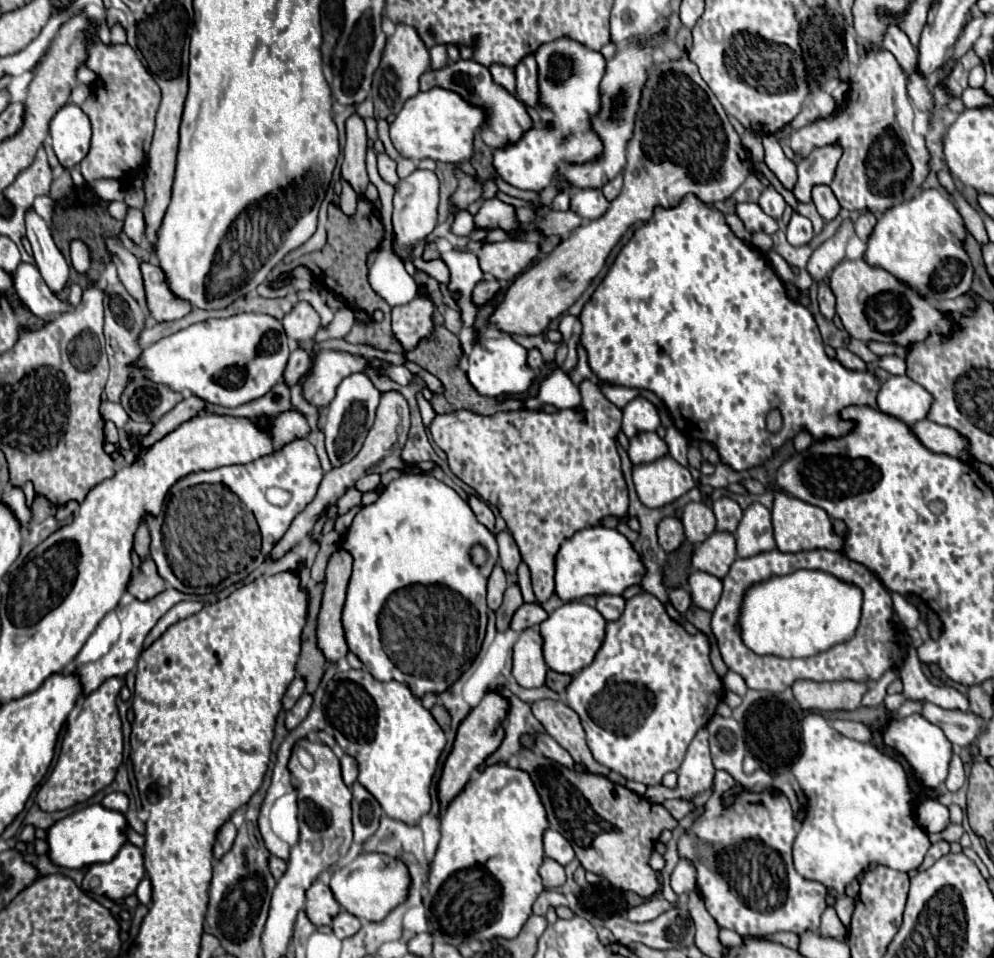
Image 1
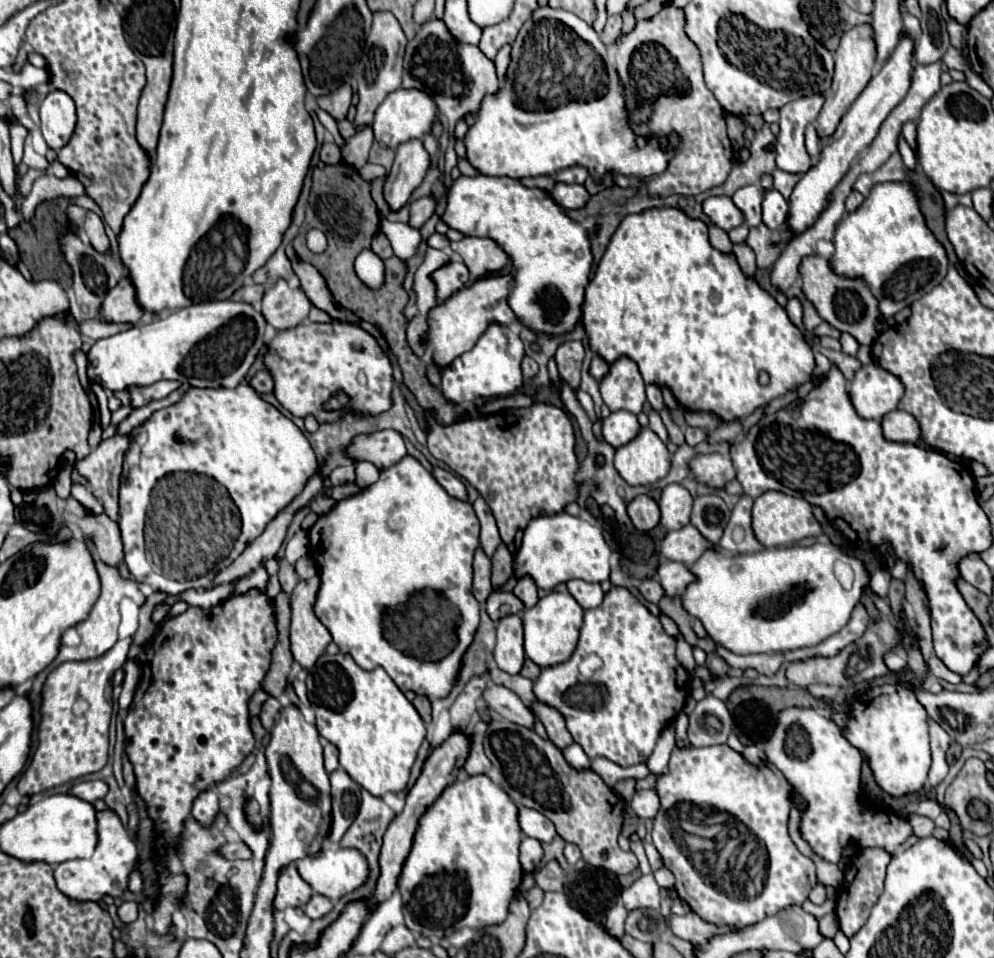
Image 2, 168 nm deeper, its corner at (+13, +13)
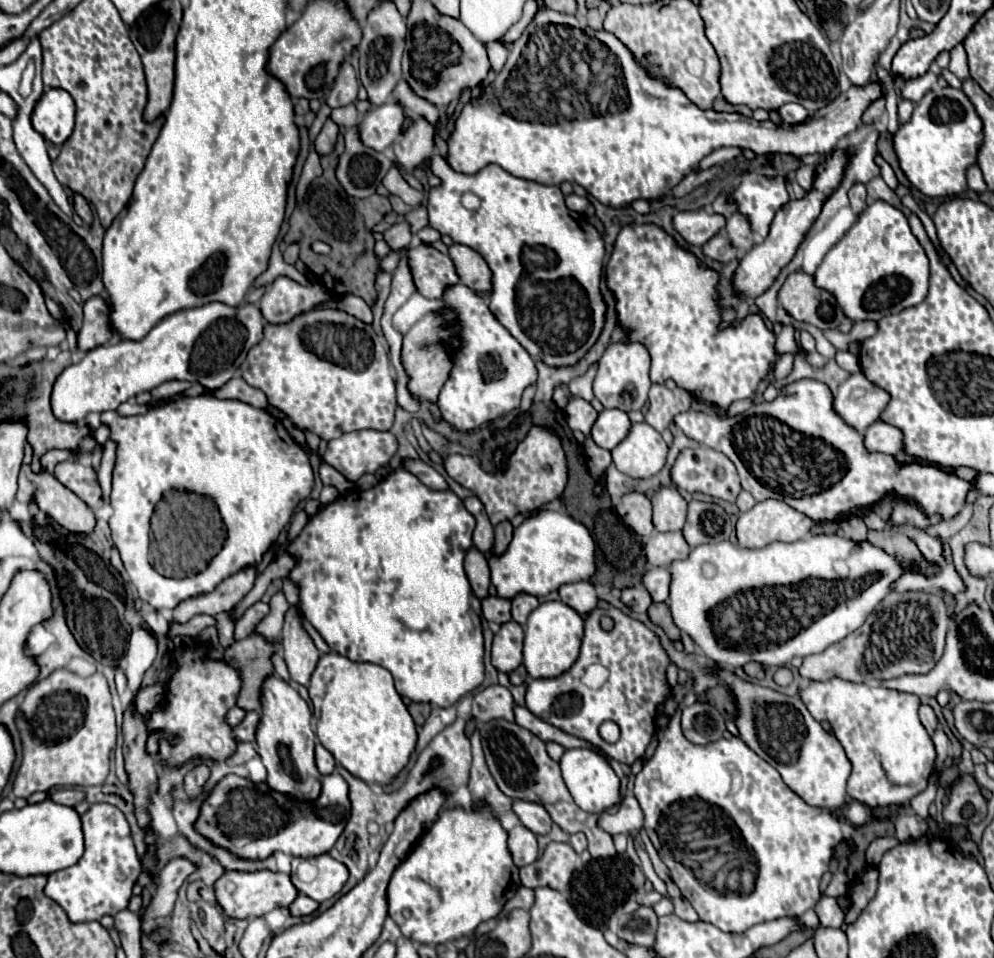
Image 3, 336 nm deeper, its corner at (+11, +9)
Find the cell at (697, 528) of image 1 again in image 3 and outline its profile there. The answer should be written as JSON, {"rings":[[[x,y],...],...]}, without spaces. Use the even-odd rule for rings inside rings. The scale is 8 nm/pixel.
{"rings":[[[675,486],[655,492],[651,504],[653,504],[653,526],[657,532],[673,532],[683,528],[687,502],[683,500]]]}

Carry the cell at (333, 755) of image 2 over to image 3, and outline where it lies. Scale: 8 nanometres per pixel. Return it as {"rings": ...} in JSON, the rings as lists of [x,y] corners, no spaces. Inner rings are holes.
{"rings":[[[315,740],[315,766],[321,774],[331,774],[335,770],[333,754],[329,750],[325,750],[319,740]]]}

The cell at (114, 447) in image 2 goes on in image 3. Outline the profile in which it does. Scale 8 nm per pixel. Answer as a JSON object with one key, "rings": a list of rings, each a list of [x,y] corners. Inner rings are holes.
{"rings":[[[65,460],[55,466],[55,478],[77,494],[87,506],[101,508],[105,502],[101,500],[101,488],[97,482],[97,472],[91,466],[83,466],[75,460]]]}

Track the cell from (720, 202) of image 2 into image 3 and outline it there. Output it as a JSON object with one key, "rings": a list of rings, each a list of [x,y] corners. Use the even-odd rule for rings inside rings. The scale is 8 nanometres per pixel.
{"rings":[[[677,212],[673,216],[673,228],[685,238],[687,244],[703,246],[711,236],[725,228],[725,218],[721,214],[697,212]]]}

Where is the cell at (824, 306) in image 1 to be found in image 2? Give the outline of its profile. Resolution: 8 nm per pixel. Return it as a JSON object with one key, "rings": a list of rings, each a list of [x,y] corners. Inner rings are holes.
{"rings":[[[803,300],[803,322],[805,322],[805,328],[811,332],[815,330],[819,324],[821,324],[821,316],[817,314],[815,306],[809,302],[809,300]]]}

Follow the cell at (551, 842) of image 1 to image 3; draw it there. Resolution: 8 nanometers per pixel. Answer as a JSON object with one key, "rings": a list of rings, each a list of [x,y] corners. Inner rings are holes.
{"rings":[[[513,802],[513,812],[533,834],[547,834],[551,830],[551,816],[537,802]]]}

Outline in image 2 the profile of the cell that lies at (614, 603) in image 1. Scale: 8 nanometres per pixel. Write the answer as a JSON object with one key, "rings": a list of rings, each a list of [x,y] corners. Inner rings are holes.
{"rings":[[[569,580],[567,590],[585,610],[597,608],[603,602],[603,590],[599,584],[591,584],[585,580]]]}

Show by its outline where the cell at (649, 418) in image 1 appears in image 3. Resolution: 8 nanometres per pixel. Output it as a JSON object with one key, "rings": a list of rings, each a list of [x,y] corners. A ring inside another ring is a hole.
{"rings":[[[615,342],[611,344],[599,360],[597,376],[593,382],[593,394],[605,408],[619,408],[623,412],[641,410],[647,400],[647,392],[651,386],[649,380],[649,352],[639,342]]]}

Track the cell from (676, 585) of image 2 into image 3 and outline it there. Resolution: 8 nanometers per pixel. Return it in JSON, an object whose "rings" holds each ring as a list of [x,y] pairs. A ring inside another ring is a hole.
{"rings":[[[647,568],[643,574],[643,586],[651,594],[653,602],[665,602],[669,598],[671,574],[667,568]]]}

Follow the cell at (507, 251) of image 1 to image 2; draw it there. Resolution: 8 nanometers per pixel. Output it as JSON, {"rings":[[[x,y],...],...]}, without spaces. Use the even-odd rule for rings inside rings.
{"rings":[[[469,236],[459,242],[451,242],[451,248],[465,260],[473,280],[483,278],[485,274],[491,272],[499,272],[509,262],[505,250],[501,250],[501,246],[497,246],[497,242],[493,242],[491,238]]]}

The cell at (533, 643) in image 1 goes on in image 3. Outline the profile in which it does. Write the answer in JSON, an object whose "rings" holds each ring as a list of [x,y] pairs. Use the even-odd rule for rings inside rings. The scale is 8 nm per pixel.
{"rings":[[[507,622],[493,636],[491,662],[499,672],[509,674],[511,670],[521,666],[523,660],[523,628],[517,622]]]}

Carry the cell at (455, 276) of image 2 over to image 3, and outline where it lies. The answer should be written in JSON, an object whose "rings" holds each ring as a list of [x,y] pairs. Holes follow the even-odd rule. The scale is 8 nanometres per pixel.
{"rings":[[[427,242],[411,246],[407,250],[407,258],[417,292],[425,298],[441,298],[447,286],[459,282],[451,258]]]}

